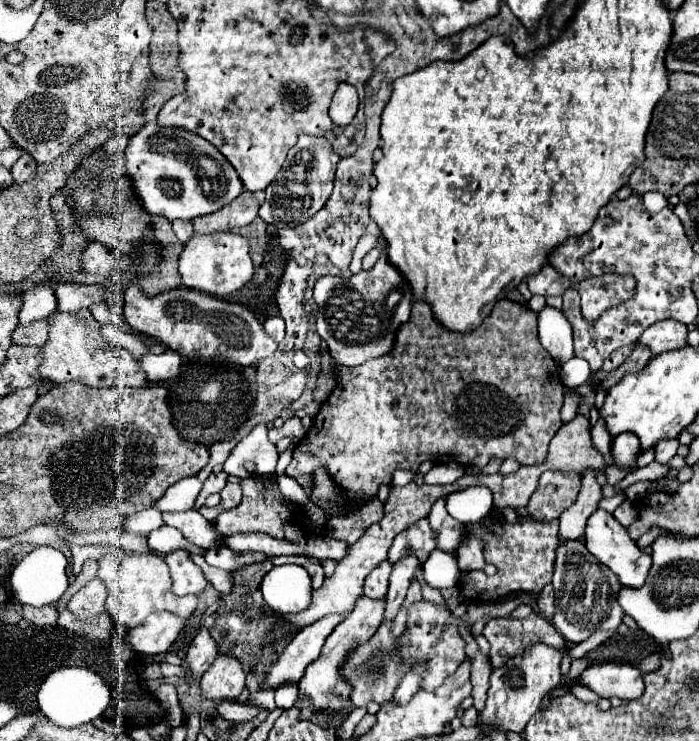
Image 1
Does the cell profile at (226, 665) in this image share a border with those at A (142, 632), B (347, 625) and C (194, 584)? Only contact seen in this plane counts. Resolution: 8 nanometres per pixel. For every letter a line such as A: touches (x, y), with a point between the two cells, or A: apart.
A: apart
B: apart
C: apart

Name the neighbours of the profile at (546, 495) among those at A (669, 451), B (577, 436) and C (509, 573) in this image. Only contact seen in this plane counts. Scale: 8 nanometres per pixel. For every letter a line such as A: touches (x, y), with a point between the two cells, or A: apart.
A: apart
B: touches (562, 472)
C: touches (544, 521)

